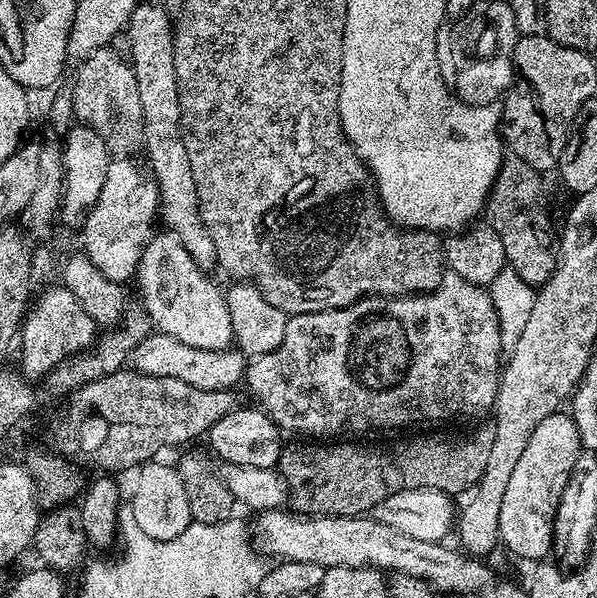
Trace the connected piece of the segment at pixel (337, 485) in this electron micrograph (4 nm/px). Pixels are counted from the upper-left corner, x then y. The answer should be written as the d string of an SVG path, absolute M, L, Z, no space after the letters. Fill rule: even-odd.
M439 433L437 435L419 435L416 439L403 439L400 443L387 443L384 447L379 443L355 442L359 441L299 441L299 444L292 451L291 448L284 450L281 456L281 473L287 479L287 494L289 496L289 507L292 512L308 517L317 515L363 515L364 513L372 512L378 503L393 493L421 487L432 487L438 491L444 491L449 496L458 497L462 491L466 491L466 493L470 492L478 484L479 479L483 476L486 465L485 459L482 457L473 457L472 451L465 444L456 442L448 443L443 440L443 435Z

